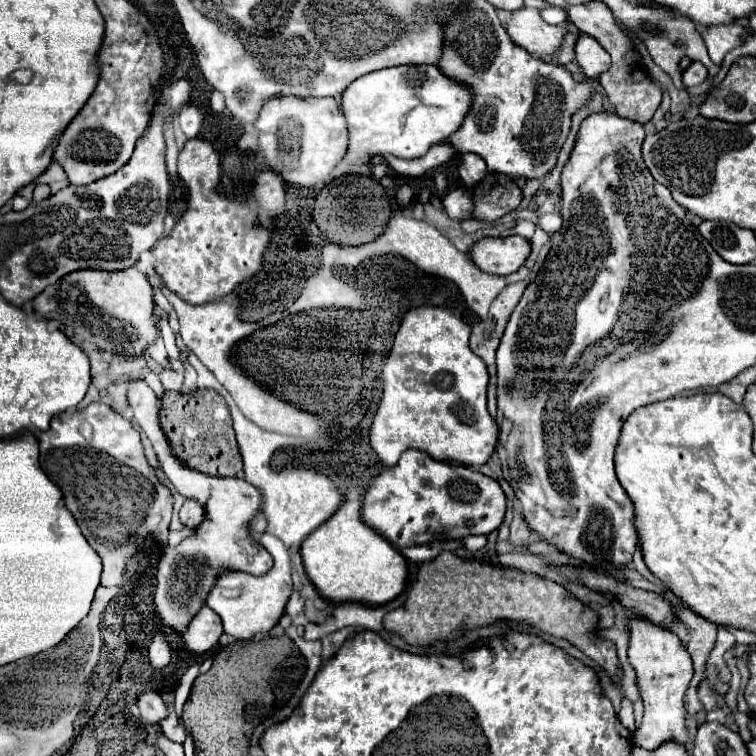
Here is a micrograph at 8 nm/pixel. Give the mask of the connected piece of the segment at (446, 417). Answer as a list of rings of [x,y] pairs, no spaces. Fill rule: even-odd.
[[[420,306],[404,316],[382,368],[384,392],[370,426],[370,446],[386,466],[396,466],[400,454],[408,448],[422,450],[434,460],[472,468],[484,466],[492,456],[498,440],[498,424],[486,408],[488,370],[482,358],[470,349],[470,334],[470,326],[448,308]]]

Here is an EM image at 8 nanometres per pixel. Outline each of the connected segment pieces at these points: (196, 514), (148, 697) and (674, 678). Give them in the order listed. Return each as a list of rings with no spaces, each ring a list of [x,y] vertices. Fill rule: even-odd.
[[[186,500],[184,506],[180,508],[180,520],[188,528],[196,528],[202,518],[204,518],[204,510],[202,510],[202,506],[200,506],[198,500]]]
[[[144,692],[138,698],[138,708],[142,718],[150,724],[158,724],[166,716],[166,704],[162,702],[158,692]]]
[[[634,620],[630,628],[630,648],[628,648],[630,664],[638,676],[640,696],[644,700],[644,718],[640,728],[636,730],[636,744],[646,750],[656,750],[666,740],[674,740],[678,744],[688,742],[688,728],[686,728],[686,702],[684,692],[690,684],[694,674],[692,660],[678,636],[666,632],[648,622]]]

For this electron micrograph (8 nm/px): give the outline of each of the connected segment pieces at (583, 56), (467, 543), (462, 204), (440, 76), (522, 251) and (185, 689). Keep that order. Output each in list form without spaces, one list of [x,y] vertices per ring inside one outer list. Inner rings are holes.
[[[582,34],[576,40],[576,60],[584,70],[584,74],[592,80],[610,70],[610,54],[598,44],[596,38],[588,34]]]
[[[472,534],[472,536],[462,538],[460,542],[462,542],[462,546],[464,546],[466,550],[470,550],[470,552],[478,552],[480,548],[484,548],[484,544],[486,544],[486,536],[476,536],[476,534]]]
[[[464,188],[450,190],[446,194],[446,198],[442,200],[442,204],[444,204],[446,214],[454,222],[462,222],[466,218],[472,218],[472,214],[474,214],[474,200],[472,200],[470,192]]]
[[[396,66],[370,72],[354,80],[342,94],[342,110],[348,120],[348,152],[332,172],[332,178],[360,174],[371,176],[372,156],[394,154],[418,158],[434,144],[450,138],[472,108],[472,88],[448,78],[438,66]]]
[[[508,236],[508,238],[480,238],[468,250],[470,260],[488,274],[506,276],[516,272],[530,254],[530,242],[522,236]]]
[[[195,664],[186,670],[185,674],[179,680],[179,684],[174,689],[174,706],[176,706],[176,712],[178,712],[178,716],[182,714],[182,706],[184,706],[184,702],[186,702],[186,696],[190,694],[190,688],[192,688],[193,682],[198,675],[199,665]]]

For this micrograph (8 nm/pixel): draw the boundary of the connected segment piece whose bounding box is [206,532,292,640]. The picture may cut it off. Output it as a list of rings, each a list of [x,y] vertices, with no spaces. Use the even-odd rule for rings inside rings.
[[[268,532],[258,536],[258,542],[274,558],[274,568],[270,570],[270,574],[264,574],[264,576],[250,576],[250,574],[242,574],[242,572],[222,574],[206,600],[206,604],[222,618],[224,632],[236,640],[248,640],[256,632],[268,632],[272,626],[276,626],[278,620],[282,618],[288,598],[292,594],[292,564],[290,564],[286,546]],[[236,590],[240,590],[240,592],[236,594]]]

